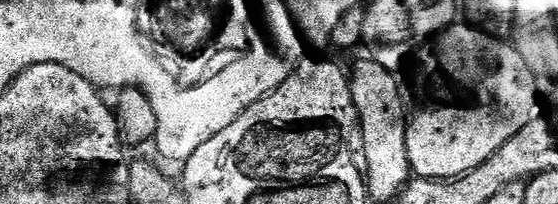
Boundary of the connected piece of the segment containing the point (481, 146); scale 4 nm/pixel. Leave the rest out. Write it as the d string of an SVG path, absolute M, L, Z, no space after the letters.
M451 25L429 44L430 51L421 52L418 76L414 79L414 95L418 98L418 108L409 112L406 125L406 144L410 170L420 179L454 179L457 175L476 169L504 141L516 137L524 125L539 110L539 80L524 65L524 57L509 42L496 39L479 31L473 25L458 27Z

